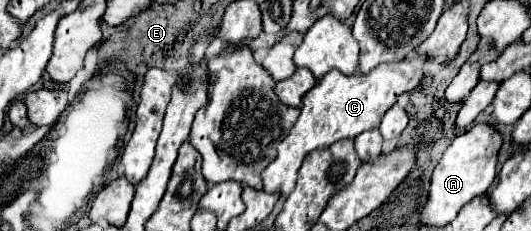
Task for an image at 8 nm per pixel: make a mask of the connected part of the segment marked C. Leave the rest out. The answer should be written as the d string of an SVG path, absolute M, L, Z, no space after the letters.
M411 52L401 62L377 66L369 74L345 76L345 74L339 74L339 70L327 72L303 96L303 102L299 108L301 110L299 120L293 124L289 136L277 146L277 158L261 172L263 190L269 194L279 194L287 198L295 188L297 172L309 152L329 148L337 140L355 138L365 130L379 128L383 114L397 102L397 98L403 92L417 88L417 84L421 82L425 74L423 70L425 62L427 58L419 56L417 52Z

